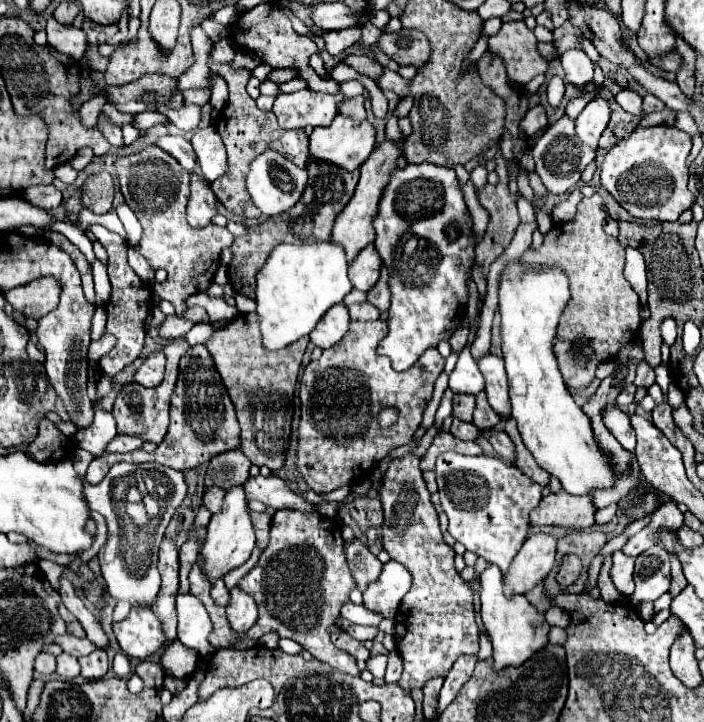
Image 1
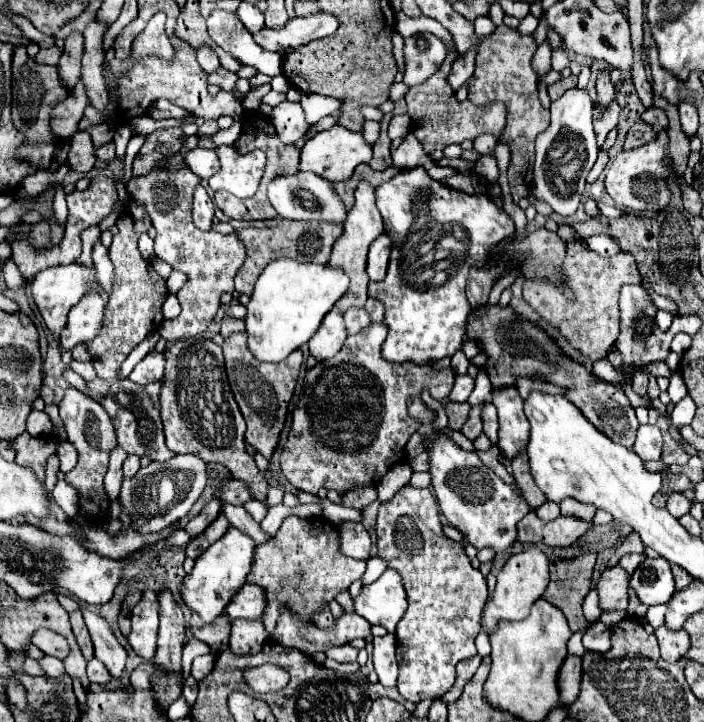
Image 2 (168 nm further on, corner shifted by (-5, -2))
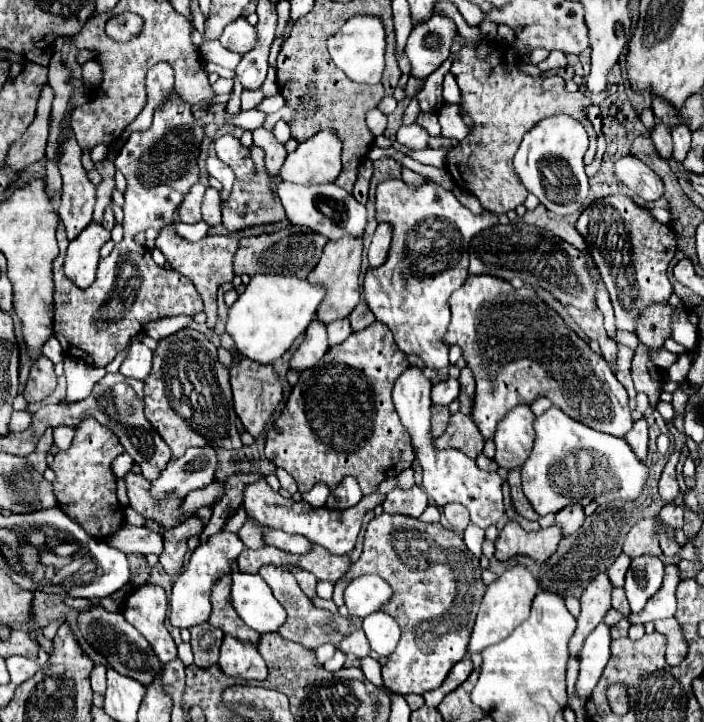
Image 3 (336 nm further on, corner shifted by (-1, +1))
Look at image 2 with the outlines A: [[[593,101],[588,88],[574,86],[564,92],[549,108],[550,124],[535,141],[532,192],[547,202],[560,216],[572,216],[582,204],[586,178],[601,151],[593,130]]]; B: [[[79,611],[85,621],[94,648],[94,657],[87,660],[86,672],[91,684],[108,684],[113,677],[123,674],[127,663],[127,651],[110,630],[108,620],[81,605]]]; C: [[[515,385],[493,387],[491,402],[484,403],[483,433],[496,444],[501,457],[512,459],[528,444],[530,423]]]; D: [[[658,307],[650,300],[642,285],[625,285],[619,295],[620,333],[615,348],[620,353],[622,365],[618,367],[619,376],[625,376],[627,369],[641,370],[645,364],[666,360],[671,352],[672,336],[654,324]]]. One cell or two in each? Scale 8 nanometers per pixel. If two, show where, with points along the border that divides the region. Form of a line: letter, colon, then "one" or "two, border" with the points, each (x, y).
A: one
B: two, border (94, 657), (105, 666), (112, 677)
C: two, border (491, 402), (496, 410), (498, 420), (497, 444)
D: one

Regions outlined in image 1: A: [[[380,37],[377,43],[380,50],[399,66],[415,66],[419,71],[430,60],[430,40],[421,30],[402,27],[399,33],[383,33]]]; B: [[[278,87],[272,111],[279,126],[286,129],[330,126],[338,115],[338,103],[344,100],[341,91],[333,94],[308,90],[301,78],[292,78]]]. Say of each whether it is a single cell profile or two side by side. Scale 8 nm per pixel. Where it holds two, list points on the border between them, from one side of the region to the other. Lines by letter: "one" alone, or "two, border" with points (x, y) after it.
A: one
B: two, border (305, 88), (297, 89), (291, 93), (281, 92), (278, 94)

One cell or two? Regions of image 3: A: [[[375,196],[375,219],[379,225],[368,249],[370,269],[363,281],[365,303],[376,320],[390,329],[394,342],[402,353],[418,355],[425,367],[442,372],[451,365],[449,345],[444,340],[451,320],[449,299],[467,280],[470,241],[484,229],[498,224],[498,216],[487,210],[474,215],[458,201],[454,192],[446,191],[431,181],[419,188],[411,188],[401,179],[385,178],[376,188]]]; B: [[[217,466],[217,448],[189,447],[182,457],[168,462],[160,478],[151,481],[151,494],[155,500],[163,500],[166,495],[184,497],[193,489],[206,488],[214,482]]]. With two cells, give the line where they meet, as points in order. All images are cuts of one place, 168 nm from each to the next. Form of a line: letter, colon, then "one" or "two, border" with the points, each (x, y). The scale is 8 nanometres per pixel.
A: two, border (379, 222), (385, 221), (391, 225), (392, 238), (386, 260), (379, 266), (370, 268)
B: one

